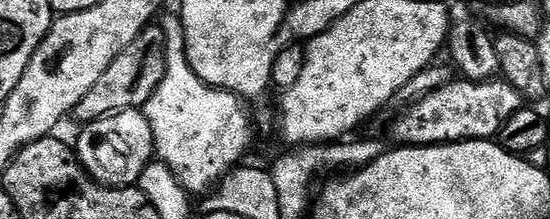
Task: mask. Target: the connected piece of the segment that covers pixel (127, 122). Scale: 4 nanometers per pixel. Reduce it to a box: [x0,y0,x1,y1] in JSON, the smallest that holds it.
[76,110,155,187]

